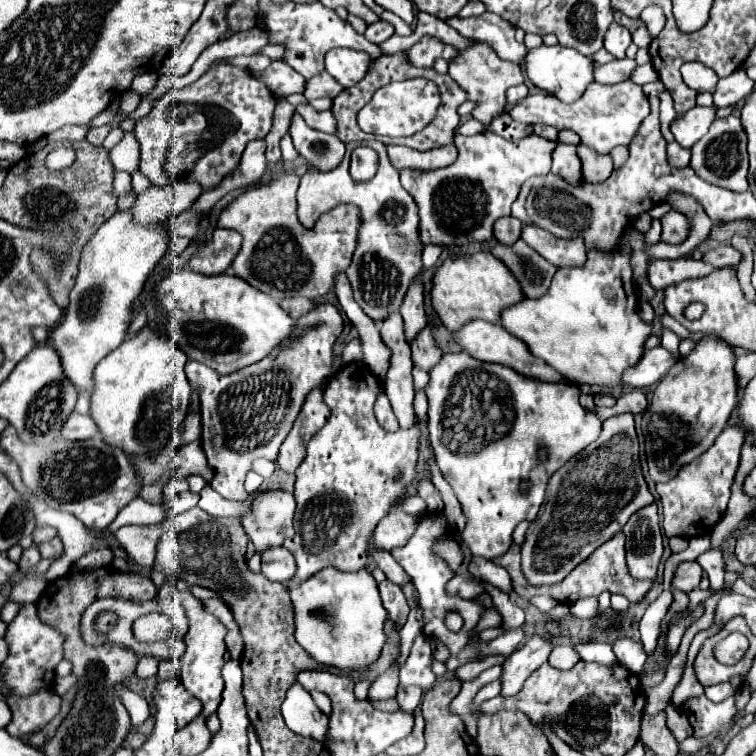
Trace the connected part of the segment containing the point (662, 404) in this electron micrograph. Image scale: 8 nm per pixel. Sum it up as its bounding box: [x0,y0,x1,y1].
[642,336,738,482]

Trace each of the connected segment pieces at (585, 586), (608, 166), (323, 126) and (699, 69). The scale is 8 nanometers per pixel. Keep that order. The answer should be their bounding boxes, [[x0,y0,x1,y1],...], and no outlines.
[[548,532,652,604],[578,144,614,184],[296,104,336,134],[680,62,718,91]]

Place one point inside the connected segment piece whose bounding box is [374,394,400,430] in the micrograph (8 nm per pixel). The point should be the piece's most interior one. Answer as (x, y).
(384, 413)

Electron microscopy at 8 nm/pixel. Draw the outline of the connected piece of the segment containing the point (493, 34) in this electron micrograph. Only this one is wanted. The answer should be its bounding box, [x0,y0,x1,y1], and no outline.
[446,12,528,66]

